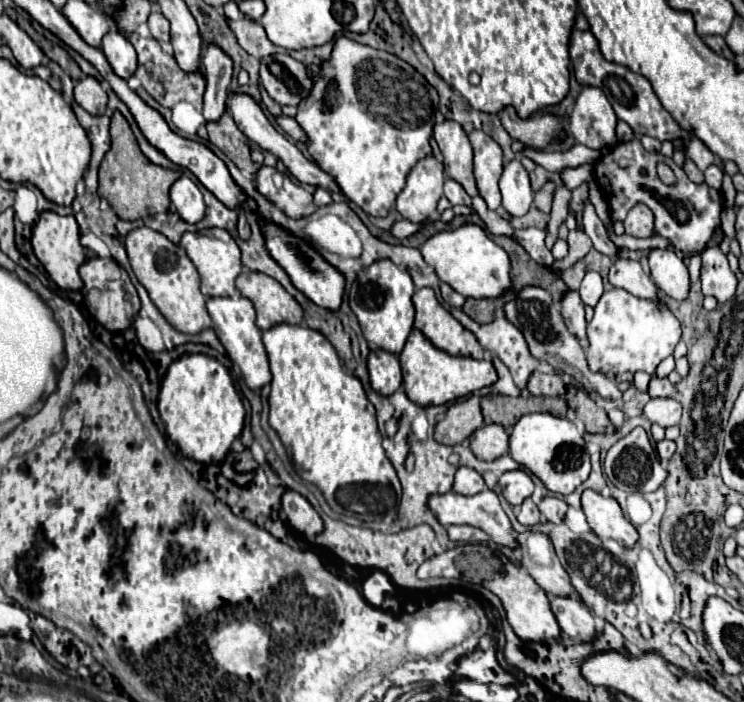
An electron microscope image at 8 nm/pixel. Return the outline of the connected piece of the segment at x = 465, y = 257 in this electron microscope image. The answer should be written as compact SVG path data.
M462 224L456 230L442 230L434 234L422 244L420 252L426 264L436 270L438 278L450 284L464 298L500 298L512 288L510 256L476 224Z

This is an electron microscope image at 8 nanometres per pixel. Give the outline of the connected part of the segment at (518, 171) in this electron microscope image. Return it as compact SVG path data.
M518 158L506 164L502 178L500 178L500 192L502 192L502 206L510 216L524 216L532 206L532 186L528 170L522 166Z

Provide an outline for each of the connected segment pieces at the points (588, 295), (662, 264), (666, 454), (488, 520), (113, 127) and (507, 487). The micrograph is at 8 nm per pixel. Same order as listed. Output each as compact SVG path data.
M586 272L586 276L584 276L584 280L582 280L582 284L580 284L580 298L582 298L582 302L586 304L586 306L596 306L596 302L600 300L600 296L602 296L602 278L600 278L600 274L598 272Z
M656 248L648 256L650 262L650 274L654 284L676 300L686 300L690 294L690 276L688 268L680 254L676 254L672 248Z
M662 440L662 442L658 442L658 454L660 454L660 458L664 460L664 462L668 462L670 458L672 458L672 454L674 454L674 450L676 450L676 444L672 442L672 440Z
M482 490L474 496L462 496L458 492L446 492L446 494L430 494L428 496L428 508L430 512L438 518L438 522L442 526L450 526L450 524L470 524L476 526L480 530L484 530L496 544L500 546L508 546L508 548L516 548L516 538L514 538L514 530L510 526L510 520L506 516L506 512L500 506L498 496L492 490Z
M116 110L112 116L112 124L110 124L110 136L112 136L112 146L106 152L102 164L100 164L100 188L98 188L98 196L106 198L108 204L112 206L112 210L122 218L122 220L138 220L138 218L146 218L148 216L148 204L150 204L150 190L154 180L158 180L158 212L168 210L170 200L168 200L168 190L164 190L164 186L172 186L178 178L180 172L178 170L168 170L162 166L152 164L138 148L138 142L130 130L130 124L126 122L126 118Z
M524 470L504 472L500 476L498 484L502 488L502 496L512 506L520 506L524 502L524 498L532 496L532 492L534 492L534 482L532 482L532 478Z

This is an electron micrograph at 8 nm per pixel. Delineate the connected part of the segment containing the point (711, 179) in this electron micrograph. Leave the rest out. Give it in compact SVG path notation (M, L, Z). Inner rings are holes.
M716 164L708 166L706 172L704 172L704 176L706 176L706 184L708 184L708 186L720 190L720 186L722 186L722 176L724 176L724 172L722 172L720 166L716 166Z

